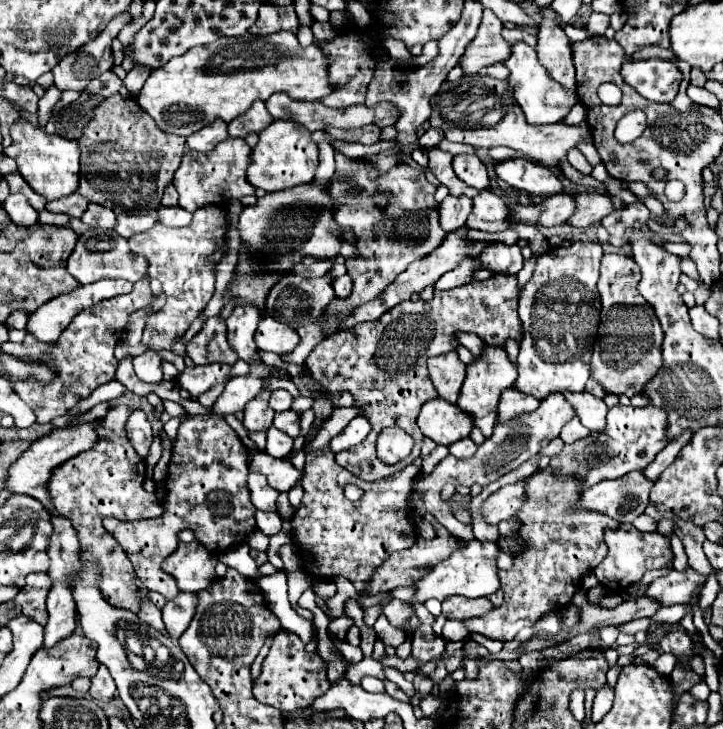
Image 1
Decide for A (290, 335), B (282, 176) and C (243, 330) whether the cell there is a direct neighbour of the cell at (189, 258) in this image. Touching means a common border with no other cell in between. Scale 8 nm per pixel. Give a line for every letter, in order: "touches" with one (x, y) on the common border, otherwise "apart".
A: apart
B: apart
C: apart

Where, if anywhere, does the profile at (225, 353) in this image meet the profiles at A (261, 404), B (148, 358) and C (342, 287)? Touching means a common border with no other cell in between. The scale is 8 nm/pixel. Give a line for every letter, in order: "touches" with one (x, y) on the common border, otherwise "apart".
A: apart
B: apart
C: apart

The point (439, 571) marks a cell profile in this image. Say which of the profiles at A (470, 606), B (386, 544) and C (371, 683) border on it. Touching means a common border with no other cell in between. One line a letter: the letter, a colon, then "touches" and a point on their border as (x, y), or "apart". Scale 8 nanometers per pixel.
A: touches (464, 596)
B: apart
C: apart

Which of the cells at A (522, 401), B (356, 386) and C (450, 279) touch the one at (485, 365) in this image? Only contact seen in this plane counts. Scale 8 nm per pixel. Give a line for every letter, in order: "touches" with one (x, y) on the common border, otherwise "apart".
A: touches (498, 402)
B: touches (493, 344)
C: apart

